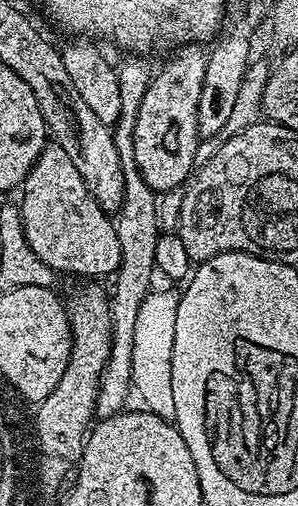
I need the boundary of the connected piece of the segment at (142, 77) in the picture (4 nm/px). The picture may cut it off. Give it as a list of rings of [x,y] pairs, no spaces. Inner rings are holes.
[[[130,56],[123,66],[117,67],[120,80],[120,116],[114,123],[114,143],[120,158],[124,174],[124,200],[116,215],[116,225],[120,236],[120,268],[113,275],[114,294],[109,295],[110,315],[112,316],[112,340],[108,364],[102,373],[96,414],[99,419],[111,418],[127,405],[126,397],[131,397],[132,387],[132,336],[136,332],[136,315],[140,312],[140,304],[152,289],[150,281],[156,278],[154,261],[156,260],[156,240],[160,233],[158,224],[158,202],[155,191],[141,178],[137,164],[133,160],[133,129],[136,125],[137,110],[148,89],[152,70],[145,66],[143,59]]]

